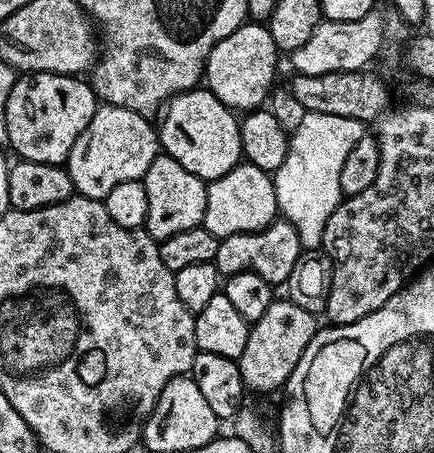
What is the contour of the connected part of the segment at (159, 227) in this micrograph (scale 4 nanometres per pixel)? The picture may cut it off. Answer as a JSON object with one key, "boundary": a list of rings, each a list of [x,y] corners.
{"boundary":[[[163,153],[157,154],[142,182],[146,189],[148,206],[146,230],[153,239],[159,241],[166,237],[174,237],[174,233],[182,233],[186,229],[194,229],[203,224],[208,183],[194,173],[182,169],[182,165],[174,161],[174,157]]]}

